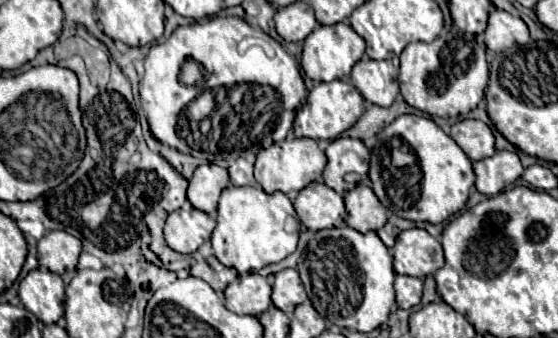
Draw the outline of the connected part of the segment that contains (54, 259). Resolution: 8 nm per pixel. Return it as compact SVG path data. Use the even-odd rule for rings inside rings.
M49 231L37 247L39 265L47 267L51 273L63 275L65 271L75 273L81 255L81 241L63 231Z

